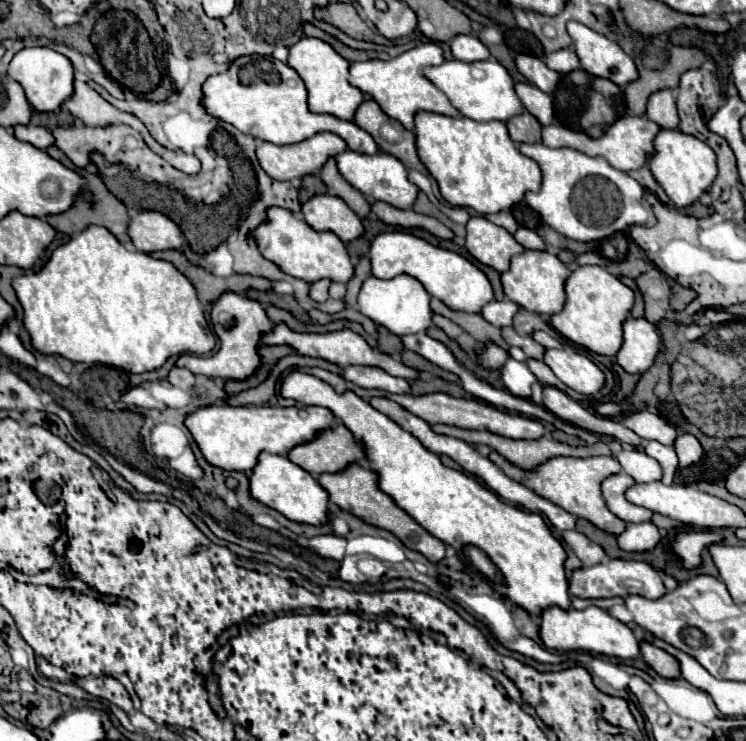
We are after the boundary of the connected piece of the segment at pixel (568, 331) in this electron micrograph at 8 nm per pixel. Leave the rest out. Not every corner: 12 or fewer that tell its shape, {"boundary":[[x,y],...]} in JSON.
{"boundary":[[578,266],[566,306],[562,336],[616,356],[634,292],[602,266]]}

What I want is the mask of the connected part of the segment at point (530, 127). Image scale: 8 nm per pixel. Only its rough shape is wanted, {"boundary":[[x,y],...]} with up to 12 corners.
{"boundary":[[528,112],[510,118],[514,142],[540,142],[542,126]]}

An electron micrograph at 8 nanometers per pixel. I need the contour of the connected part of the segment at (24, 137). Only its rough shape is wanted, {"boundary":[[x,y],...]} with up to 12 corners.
{"boundary":[[16,126],[14,136],[46,150],[54,144],[52,132],[42,126]]}

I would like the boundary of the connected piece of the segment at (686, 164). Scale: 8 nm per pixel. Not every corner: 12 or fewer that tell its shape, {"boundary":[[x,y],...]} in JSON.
{"boundary":[[660,130],[654,180],[690,206],[716,178],[714,150],[692,134]]}

